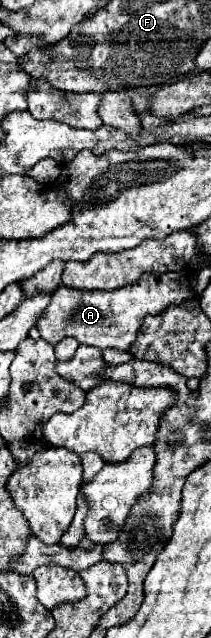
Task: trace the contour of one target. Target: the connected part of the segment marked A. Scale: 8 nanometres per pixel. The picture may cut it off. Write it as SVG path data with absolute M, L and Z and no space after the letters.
M172 273L144 275L138 283L112 291L76 291L58 287L48 309L44 309L36 327L40 337L50 345L58 345L64 337L74 337L78 343L94 345L98 349L128 351L136 341L146 315L160 315L170 305L180 305L192 297L188 279L172 279Z

